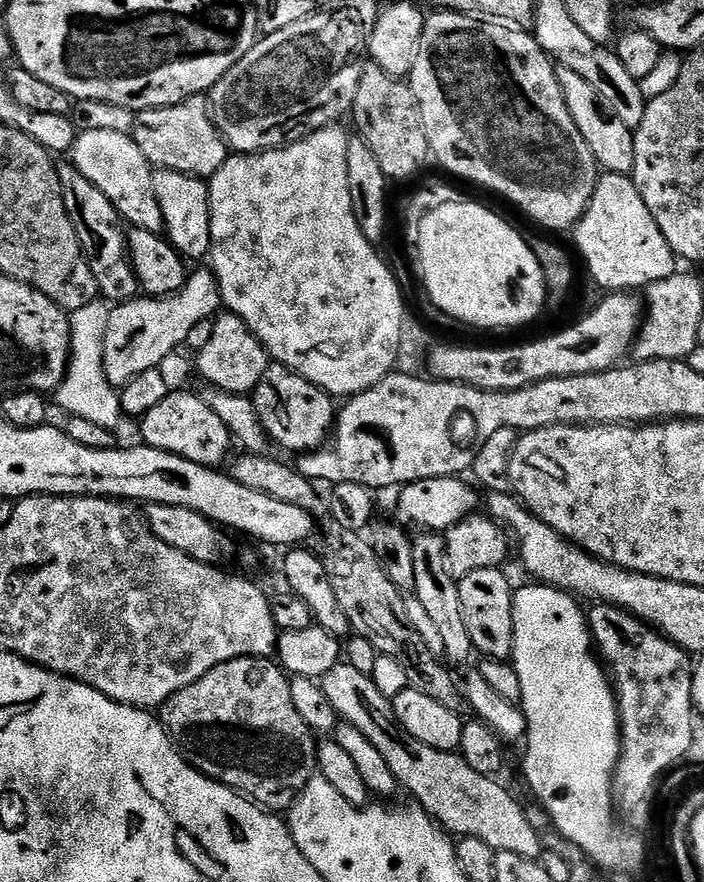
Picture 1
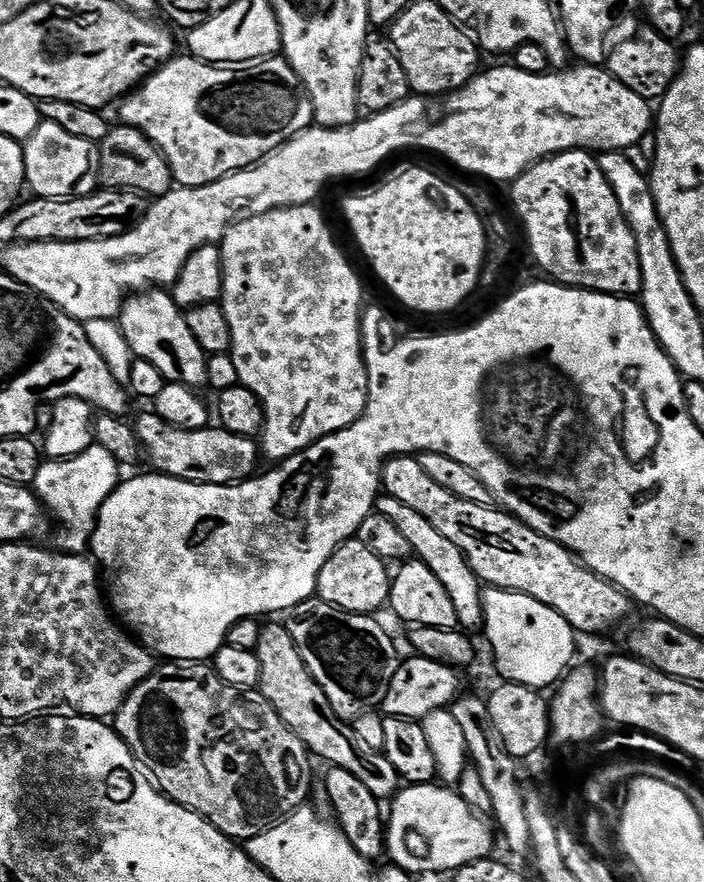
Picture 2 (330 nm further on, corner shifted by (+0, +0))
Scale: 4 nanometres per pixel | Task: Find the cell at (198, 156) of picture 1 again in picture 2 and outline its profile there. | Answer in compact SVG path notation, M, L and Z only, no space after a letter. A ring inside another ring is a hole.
M128 124L109 127L106 138L101 140L100 149L100 178L99 183L108 190L127 190L138 192L145 198L165 196L172 191L174 181L172 171L166 158L156 148L146 134Z

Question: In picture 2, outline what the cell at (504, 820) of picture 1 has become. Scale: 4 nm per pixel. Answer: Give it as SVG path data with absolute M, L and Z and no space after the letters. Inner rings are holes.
M283 623L267 624L260 629L260 640L255 649L262 666L258 689L260 695L268 699L270 706L274 706L286 727L298 734L313 757L321 756L325 765L333 768L350 770L354 778L362 778L362 782L366 782L370 794L374 794L381 802L395 796L402 781L383 751L372 751L361 746L348 732L346 734L339 728L341 725L332 715L330 702L326 694L322 694L322 686L318 686L318 682L314 682L314 678L306 670L306 662L302 662L302 654L298 654L294 638L290 638L287 627Z

